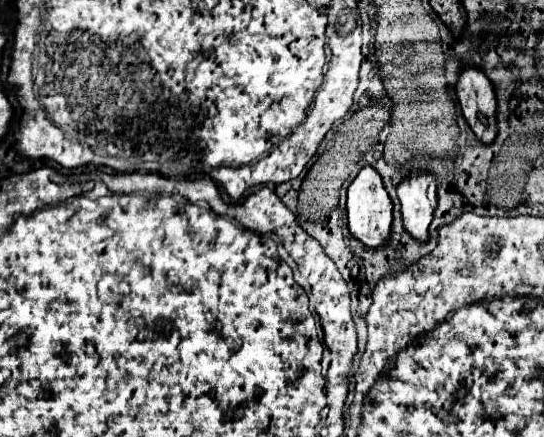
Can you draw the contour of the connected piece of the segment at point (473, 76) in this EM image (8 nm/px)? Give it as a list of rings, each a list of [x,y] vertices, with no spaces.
[[[465,65],[459,71],[459,79],[455,85],[457,101],[461,105],[461,113],[473,129],[475,137],[483,143],[491,143],[497,135],[495,125],[495,91],[493,83],[487,79],[485,71],[475,65]]]

